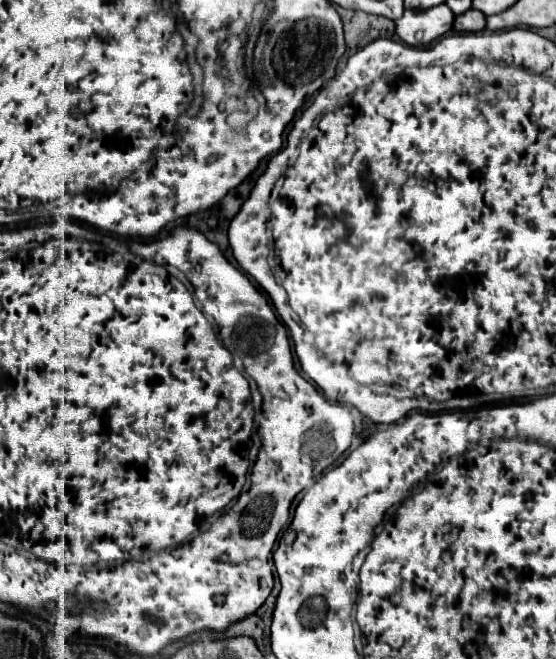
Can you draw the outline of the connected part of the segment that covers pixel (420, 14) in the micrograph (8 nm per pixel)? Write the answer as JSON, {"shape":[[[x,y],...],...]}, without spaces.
{"shape":[[[436,5],[432,9],[422,11],[404,11],[400,19],[396,19],[396,33],[398,37],[414,47],[430,45],[434,39],[444,35],[452,29],[454,13],[446,5]]]}

